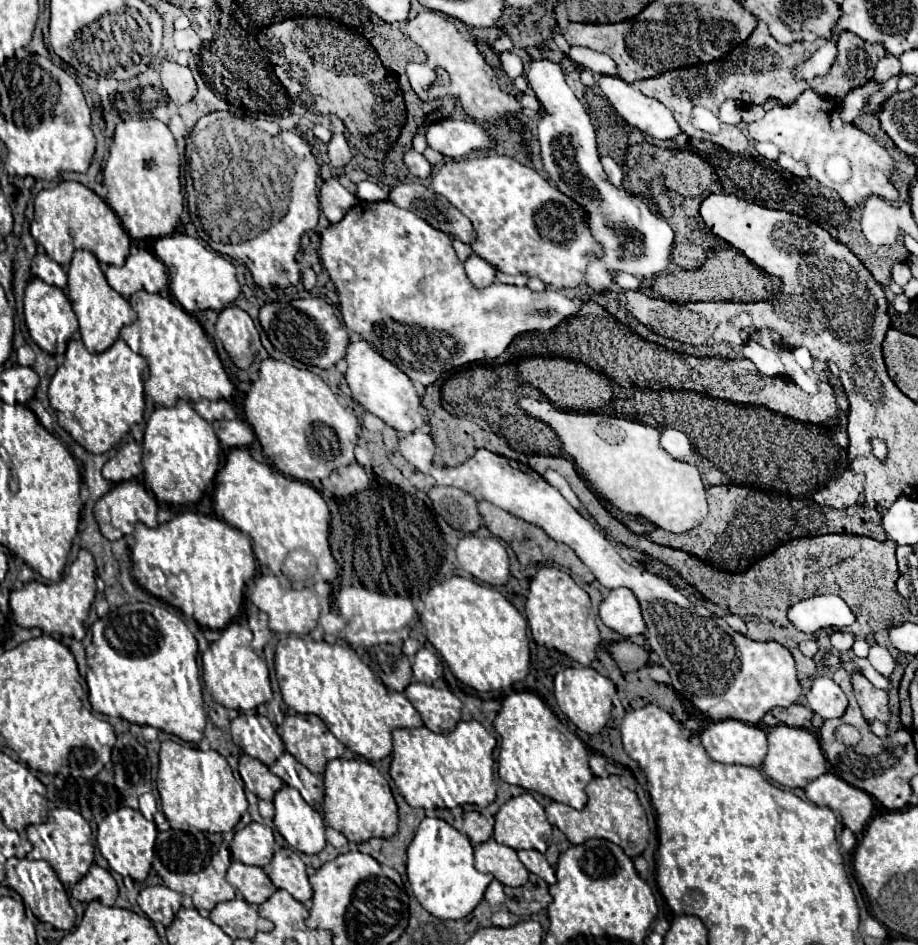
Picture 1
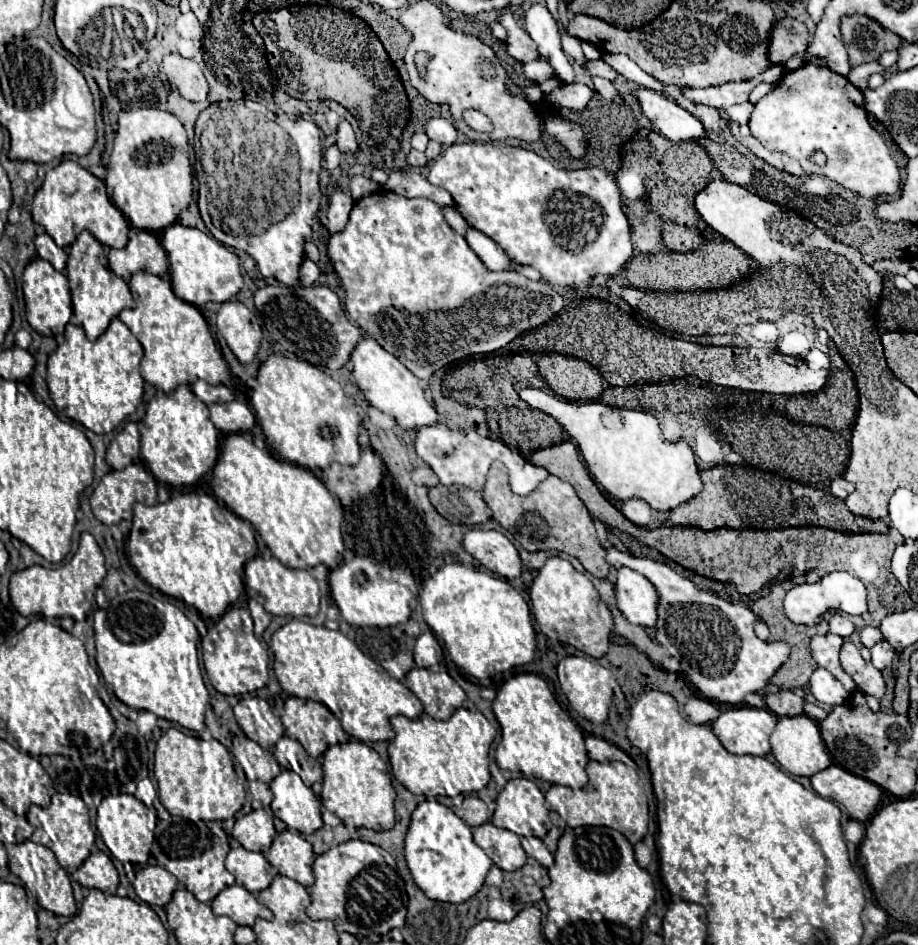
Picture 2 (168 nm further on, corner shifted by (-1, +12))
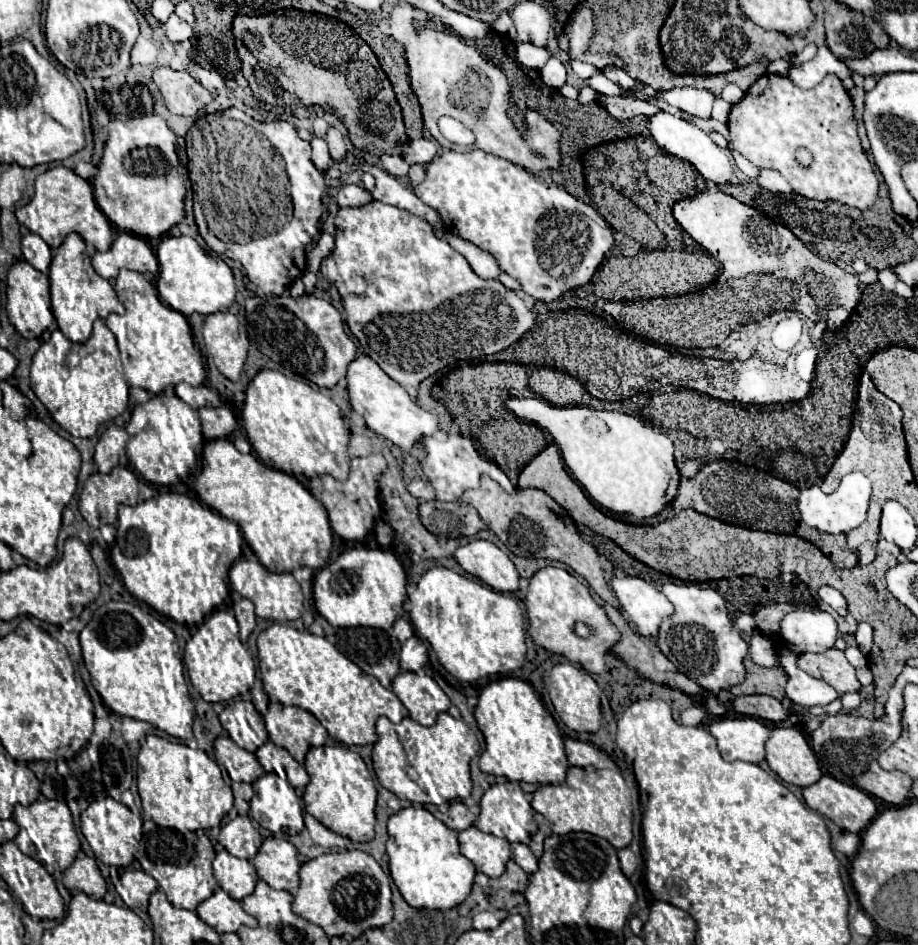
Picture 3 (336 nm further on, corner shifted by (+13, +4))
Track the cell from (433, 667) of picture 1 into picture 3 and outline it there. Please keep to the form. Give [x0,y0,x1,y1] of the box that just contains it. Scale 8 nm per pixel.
[400,636,428,672]

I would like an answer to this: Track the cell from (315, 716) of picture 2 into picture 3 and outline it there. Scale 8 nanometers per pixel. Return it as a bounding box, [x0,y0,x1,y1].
[264,702,327,764]

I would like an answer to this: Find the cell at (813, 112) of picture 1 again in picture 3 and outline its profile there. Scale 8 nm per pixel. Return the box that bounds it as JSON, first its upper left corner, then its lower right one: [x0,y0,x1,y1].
[728,74,878,210]

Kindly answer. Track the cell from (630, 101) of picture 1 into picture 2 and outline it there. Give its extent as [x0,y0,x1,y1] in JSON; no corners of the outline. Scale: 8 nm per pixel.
[634,88,708,142]

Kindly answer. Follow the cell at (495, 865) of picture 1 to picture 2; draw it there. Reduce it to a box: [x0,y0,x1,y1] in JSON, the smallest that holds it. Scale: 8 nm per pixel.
[474,822,526,872]

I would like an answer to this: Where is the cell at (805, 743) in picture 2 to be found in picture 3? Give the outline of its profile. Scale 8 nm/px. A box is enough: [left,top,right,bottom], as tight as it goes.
[766,726,822,788]

